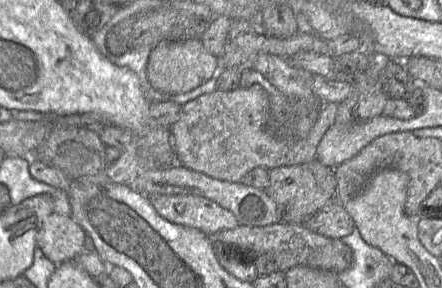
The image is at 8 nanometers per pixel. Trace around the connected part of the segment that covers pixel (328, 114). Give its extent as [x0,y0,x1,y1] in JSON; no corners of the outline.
[171,85,337,182]

